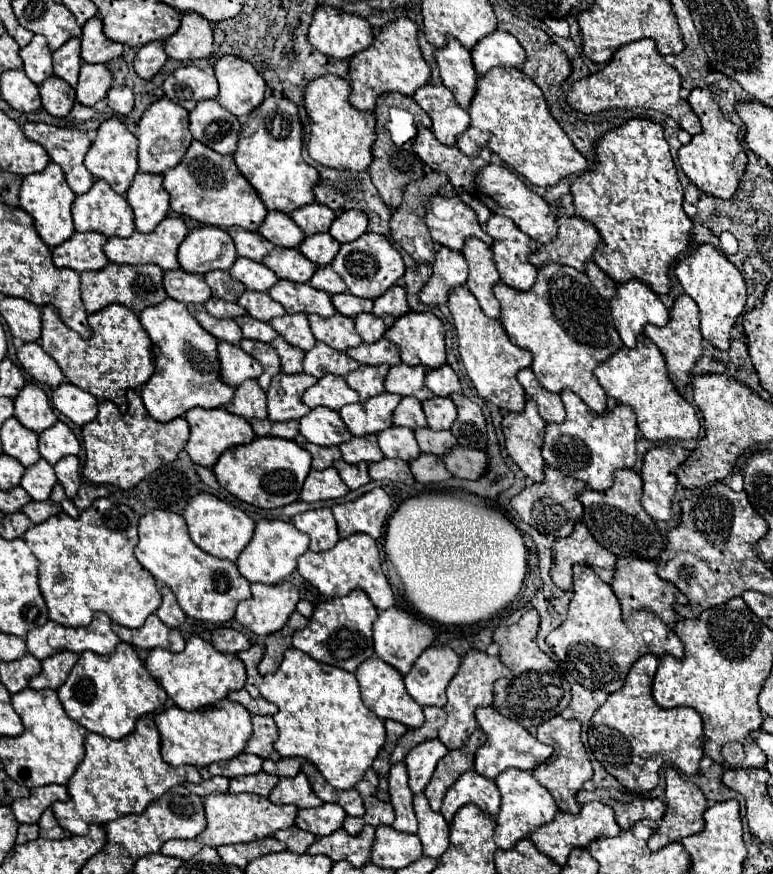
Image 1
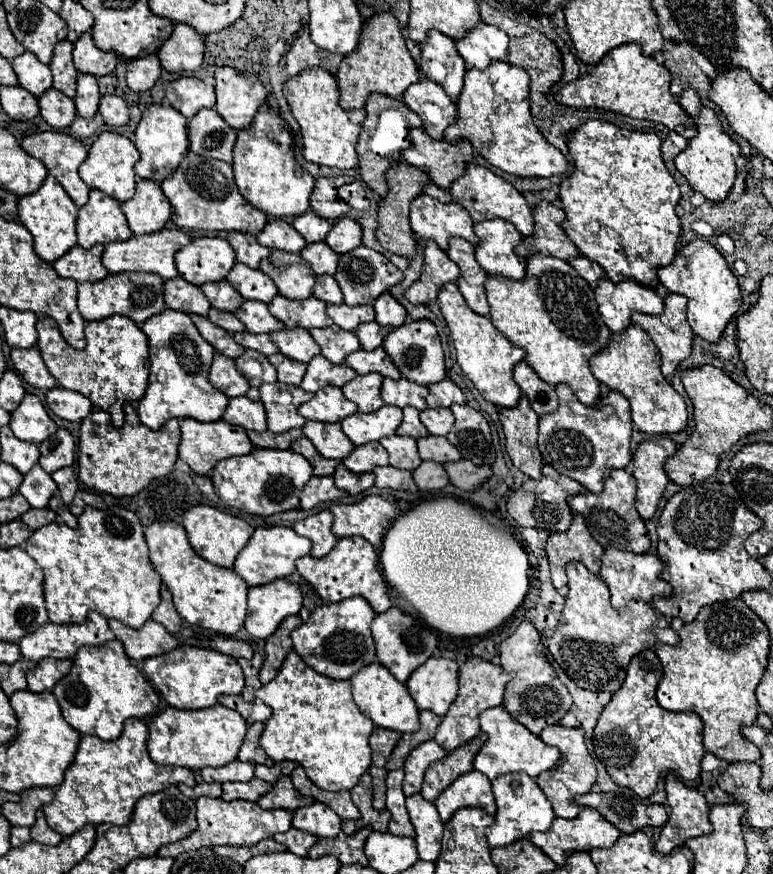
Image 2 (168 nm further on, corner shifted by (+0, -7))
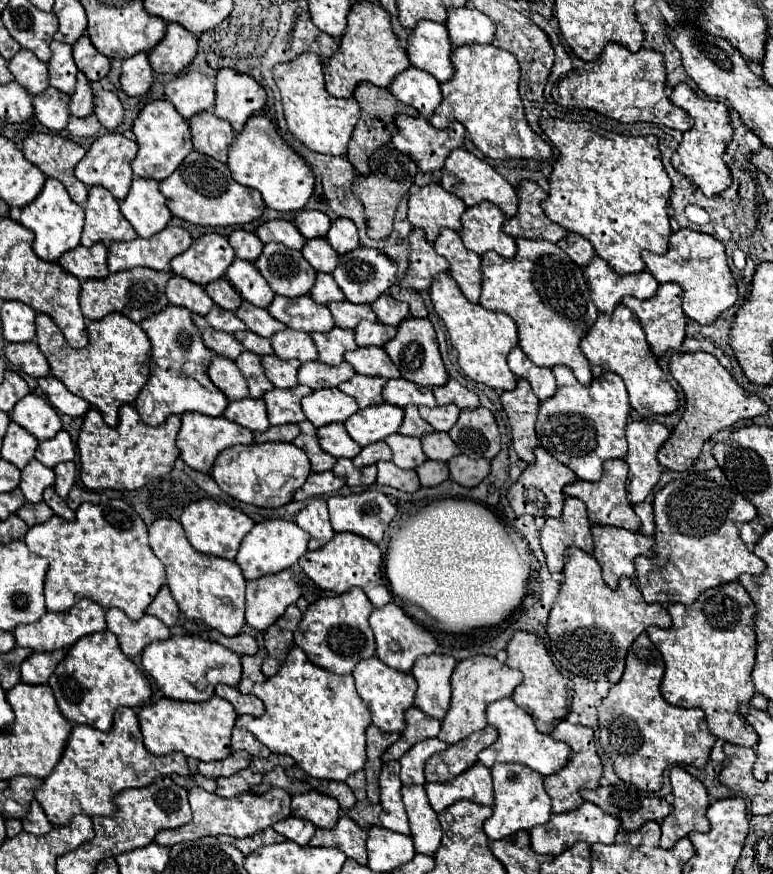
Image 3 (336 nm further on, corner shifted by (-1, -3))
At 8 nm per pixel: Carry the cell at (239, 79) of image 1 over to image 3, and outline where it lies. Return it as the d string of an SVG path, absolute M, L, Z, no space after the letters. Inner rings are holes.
M220 69L216 79L218 81L216 81L216 109L214 109L214 113L220 119L226 119L232 125L232 129L236 133L240 133L246 119L264 107L266 91L256 79L252 79L250 75L244 75L244 73L236 73L234 69Z

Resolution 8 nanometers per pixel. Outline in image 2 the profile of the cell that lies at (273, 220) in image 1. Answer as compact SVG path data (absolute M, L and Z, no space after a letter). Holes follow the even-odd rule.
M283 219L267 223L263 231L257 233L257 241L269 249L283 249L289 253L299 253L307 245L305 239L295 231L295 227Z

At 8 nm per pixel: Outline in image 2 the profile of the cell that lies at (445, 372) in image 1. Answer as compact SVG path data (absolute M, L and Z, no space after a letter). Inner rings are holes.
M443 379L439 383L429 385L429 395L427 395L427 407L437 409L437 407L451 407L455 403L465 403L465 395L455 385L451 379Z

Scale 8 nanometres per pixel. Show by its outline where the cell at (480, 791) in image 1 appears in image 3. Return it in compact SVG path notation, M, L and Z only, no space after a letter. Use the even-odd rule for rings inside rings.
M474 763L470 769L450 779L448 783L426 783L424 787L428 793L428 801L436 813L444 811L460 799L468 799L488 807L494 805L492 775L490 769L482 763Z

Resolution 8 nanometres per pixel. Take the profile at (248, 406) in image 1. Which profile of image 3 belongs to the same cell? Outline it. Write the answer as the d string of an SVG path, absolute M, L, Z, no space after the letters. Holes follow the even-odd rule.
M246 397L240 401L230 401L224 411L224 417L234 423L240 423L242 427L250 431L266 431L270 427L268 417L266 417L264 399Z

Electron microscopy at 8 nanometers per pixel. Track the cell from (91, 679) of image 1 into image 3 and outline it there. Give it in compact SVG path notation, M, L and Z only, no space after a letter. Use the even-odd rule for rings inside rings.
M110 631L82 637L56 667L48 685L54 691L62 715L76 725L90 725L100 731L110 731L118 707L142 707L152 697L152 687L146 675L122 655L118 639Z

